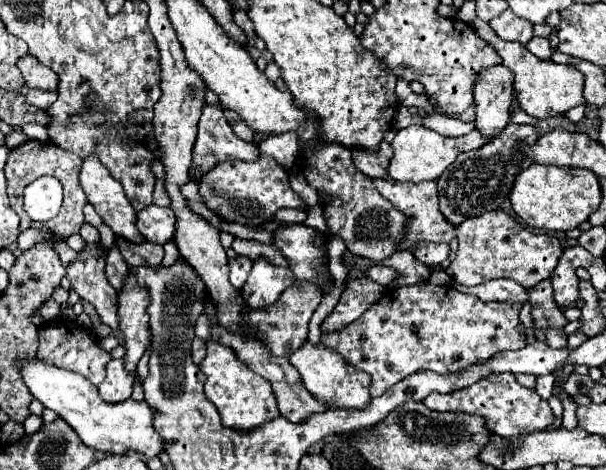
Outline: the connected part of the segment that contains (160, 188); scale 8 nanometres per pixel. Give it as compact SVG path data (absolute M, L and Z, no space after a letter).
M156 179L153 192L153 203L158 206L170 207L170 198L165 190L164 181Z

